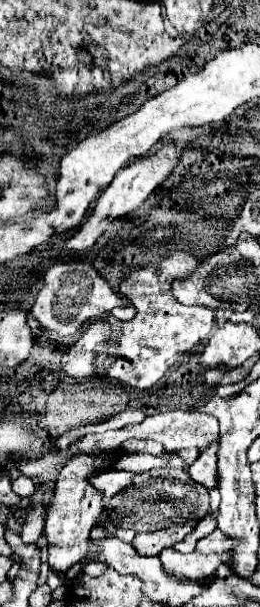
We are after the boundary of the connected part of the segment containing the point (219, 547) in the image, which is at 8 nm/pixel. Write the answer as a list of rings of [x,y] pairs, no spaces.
[[[212,531],[210,535],[198,539],[196,543],[196,553],[226,553],[230,549],[230,541],[226,541],[226,537],[222,537],[222,531]]]

